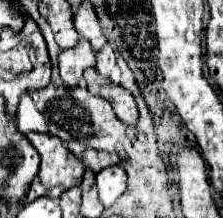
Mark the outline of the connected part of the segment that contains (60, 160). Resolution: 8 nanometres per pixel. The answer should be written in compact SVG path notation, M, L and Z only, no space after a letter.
M30 132L26 134L26 138L42 158L40 172L28 190L28 200L36 200L38 196L58 198L62 192L82 182L82 162L74 154L70 154L68 148L62 146L60 138L38 132Z

